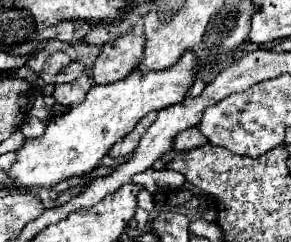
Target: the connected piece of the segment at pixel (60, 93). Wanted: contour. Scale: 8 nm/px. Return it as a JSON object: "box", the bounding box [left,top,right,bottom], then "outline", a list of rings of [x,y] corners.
{"box":[54,75,92,105],"outline":[[[82,75],[82,77],[78,77],[72,83],[60,83],[60,85],[56,85],[54,99],[58,103],[62,103],[62,105],[76,105],[76,103],[80,103],[84,99],[84,95],[88,93],[90,87],[92,87],[90,77]]]}

